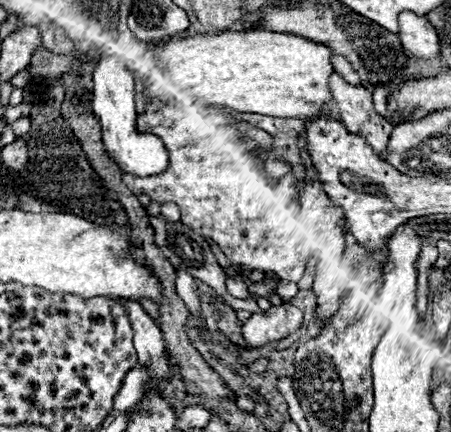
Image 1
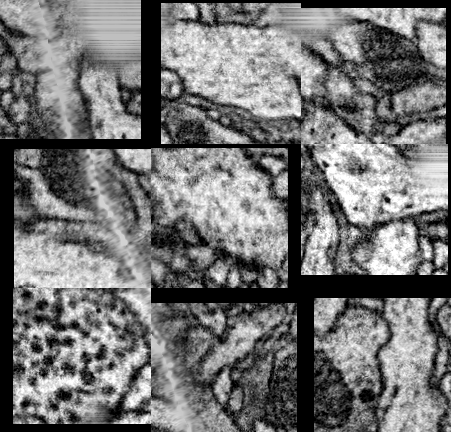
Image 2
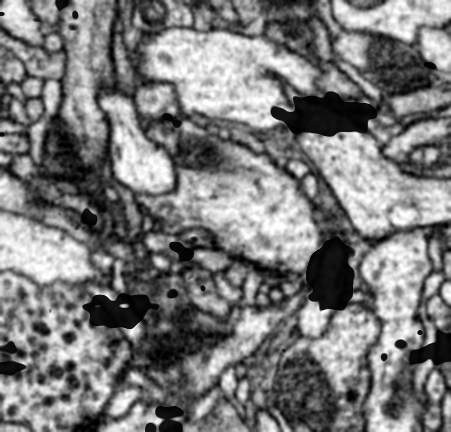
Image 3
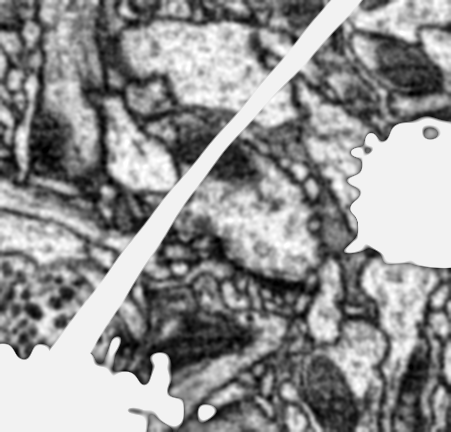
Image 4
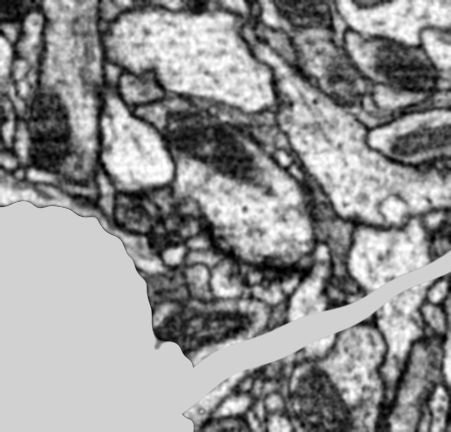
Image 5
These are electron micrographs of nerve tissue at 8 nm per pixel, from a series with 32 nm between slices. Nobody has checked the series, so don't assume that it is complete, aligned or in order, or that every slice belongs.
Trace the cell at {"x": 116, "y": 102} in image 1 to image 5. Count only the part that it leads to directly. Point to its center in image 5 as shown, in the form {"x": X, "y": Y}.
{"x": 133, "y": 153}

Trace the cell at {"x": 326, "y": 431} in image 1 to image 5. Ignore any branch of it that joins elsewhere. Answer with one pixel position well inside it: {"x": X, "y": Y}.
{"x": 340, "y": 399}

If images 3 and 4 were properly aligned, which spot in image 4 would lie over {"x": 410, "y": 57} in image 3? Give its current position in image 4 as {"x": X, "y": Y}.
{"x": 411, "y": 56}

